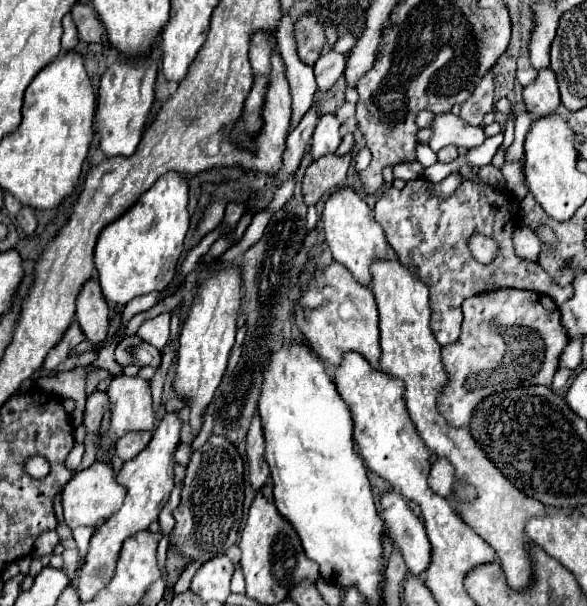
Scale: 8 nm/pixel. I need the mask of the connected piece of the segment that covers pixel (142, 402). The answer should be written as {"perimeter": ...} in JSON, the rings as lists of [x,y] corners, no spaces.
{"perimeter":[[[118,376],[108,388],[112,402],[112,420],[108,436],[102,436],[102,446],[110,448],[122,434],[130,430],[154,430],[152,390],[150,380],[142,376]]]}

